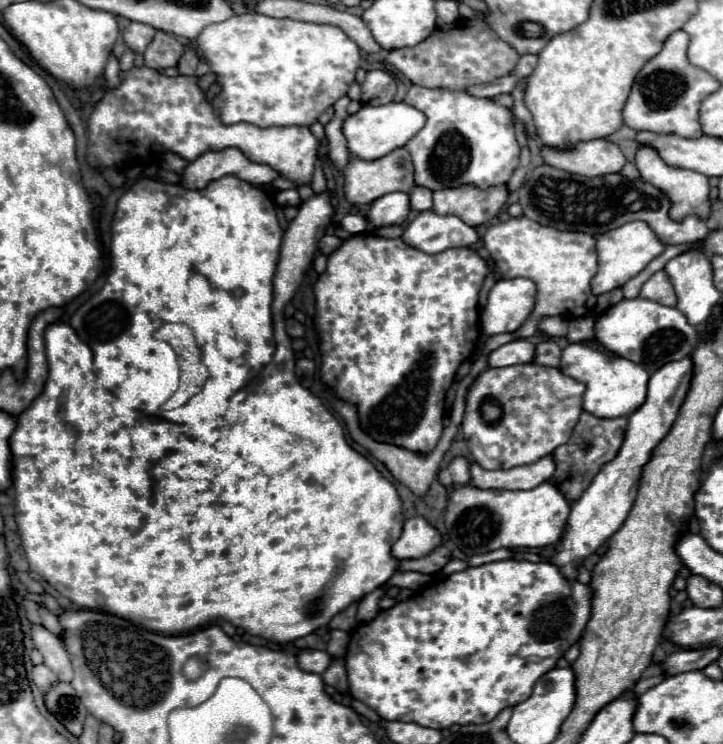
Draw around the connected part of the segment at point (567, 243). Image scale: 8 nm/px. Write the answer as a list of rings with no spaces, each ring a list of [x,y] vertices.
[[[511,217],[505,223],[491,225],[483,235],[483,243],[495,261],[501,279],[527,277],[537,285],[535,309],[529,319],[515,331],[505,335],[493,335],[487,339],[483,353],[495,351],[497,347],[517,339],[531,337],[537,333],[537,323],[543,317],[561,315],[565,319],[589,315],[589,309],[595,307],[595,297],[591,295],[591,277],[595,277],[597,269],[597,253],[595,253],[595,237],[587,233],[567,233],[551,227],[543,227],[537,221],[527,217]]]

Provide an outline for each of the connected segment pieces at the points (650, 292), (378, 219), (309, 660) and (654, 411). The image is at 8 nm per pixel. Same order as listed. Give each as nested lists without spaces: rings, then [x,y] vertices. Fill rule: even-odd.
[[[657,271],[655,275],[651,275],[651,277],[645,281],[643,287],[641,287],[639,297],[657,301],[657,303],[661,303],[661,305],[675,305],[675,303],[677,303],[673,285],[671,285],[669,277],[665,275],[665,271]]]
[[[389,193],[371,203],[365,219],[373,227],[383,227],[383,225],[403,225],[407,215],[409,215],[409,195]]]
[[[305,649],[305,651],[301,651],[301,653],[299,653],[297,663],[299,663],[299,667],[301,667],[303,671],[309,671],[309,673],[319,673],[319,675],[321,675],[321,673],[329,667],[331,657],[329,657],[329,653],[325,653],[325,651]]]
[[[691,355],[671,361],[663,367],[659,367],[651,377],[647,385],[647,399],[645,403],[629,415],[629,425],[625,433],[625,441],[617,453],[617,457],[601,467],[601,471],[595,475],[591,481],[589,489],[571,505],[571,513],[565,525],[565,531],[561,535],[561,541],[557,543],[555,555],[549,559],[549,563],[557,565],[561,575],[567,581],[577,579],[579,565],[597,551],[625,521],[635,497],[637,497],[637,487],[639,487],[639,477],[643,471],[643,465],[651,459],[651,451],[659,441],[669,433],[679,405],[683,403],[683,397],[687,395],[689,383],[693,375],[693,361]]]

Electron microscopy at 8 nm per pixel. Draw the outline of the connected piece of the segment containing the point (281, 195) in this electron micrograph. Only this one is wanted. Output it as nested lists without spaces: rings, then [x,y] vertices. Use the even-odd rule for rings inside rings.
[[[289,189],[289,191],[279,191],[279,193],[275,193],[275,203],[281,205],[281,207],[287,207],[287,205],[297,207],[297,205],[301,203],[301,199],[299,199],[297,189]]]

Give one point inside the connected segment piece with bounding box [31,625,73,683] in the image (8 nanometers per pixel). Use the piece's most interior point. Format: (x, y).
(56, 657)

